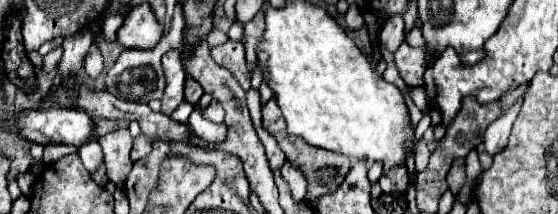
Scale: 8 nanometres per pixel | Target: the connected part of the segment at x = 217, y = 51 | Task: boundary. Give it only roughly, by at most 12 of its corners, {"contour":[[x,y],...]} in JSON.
{"contour":[[227,41],[211,49],[217,65],[229,69],[249,89],[243,43]]}

